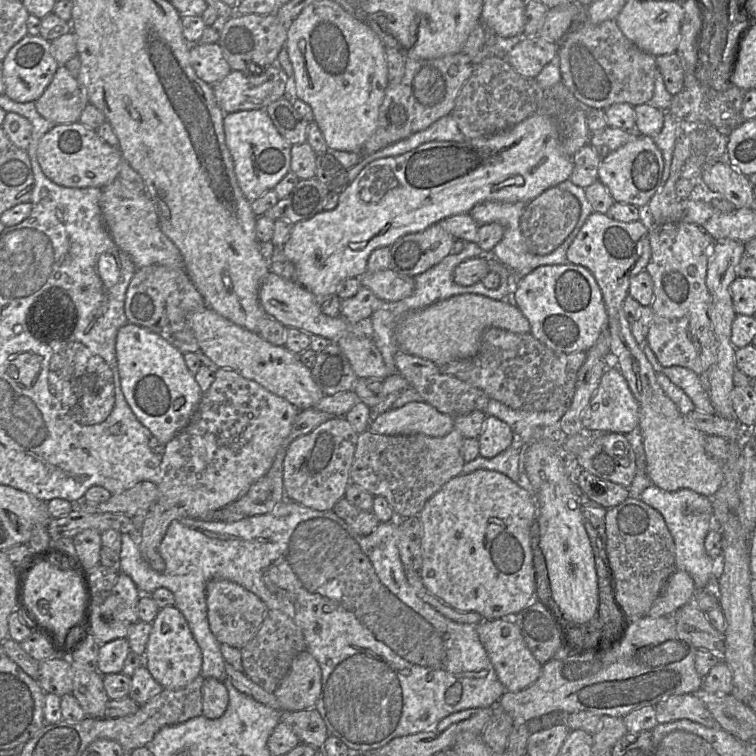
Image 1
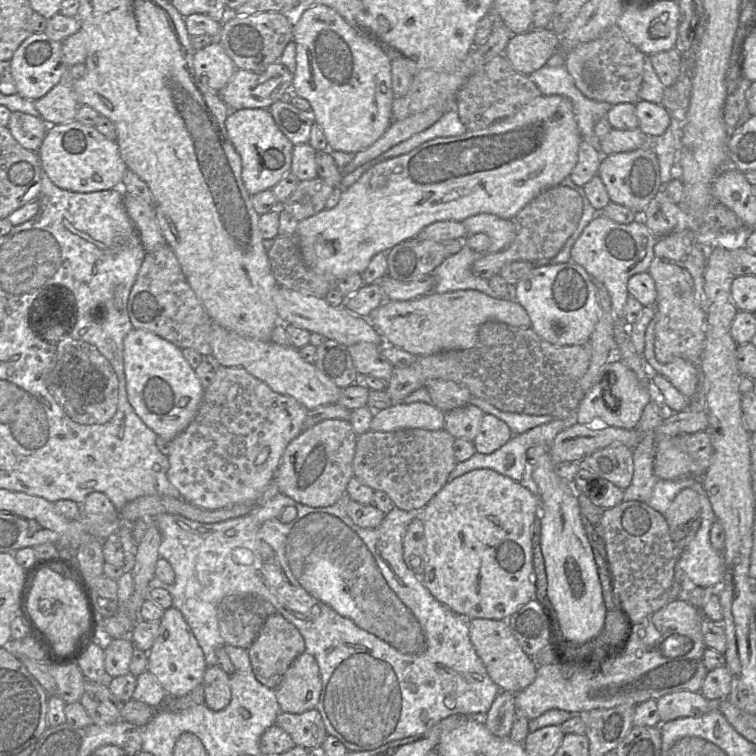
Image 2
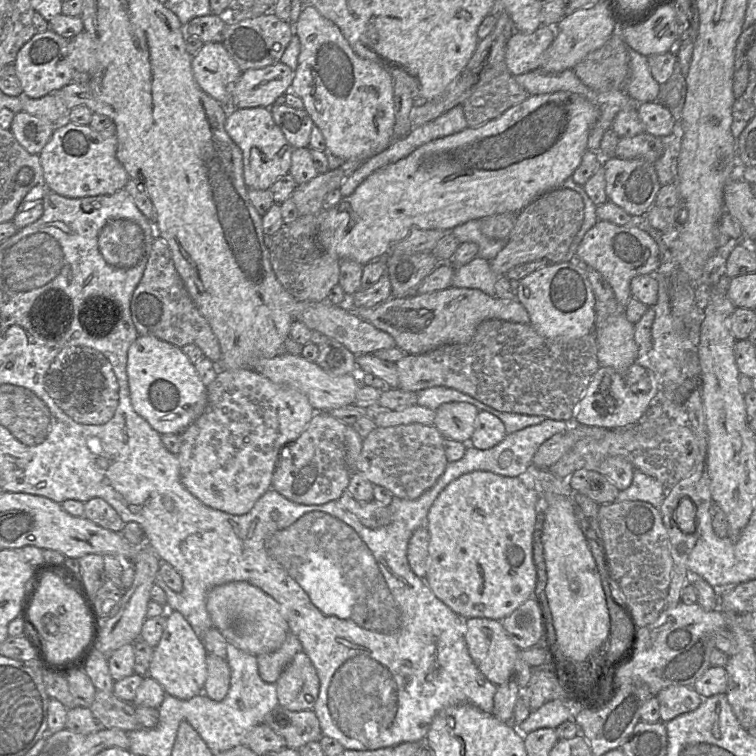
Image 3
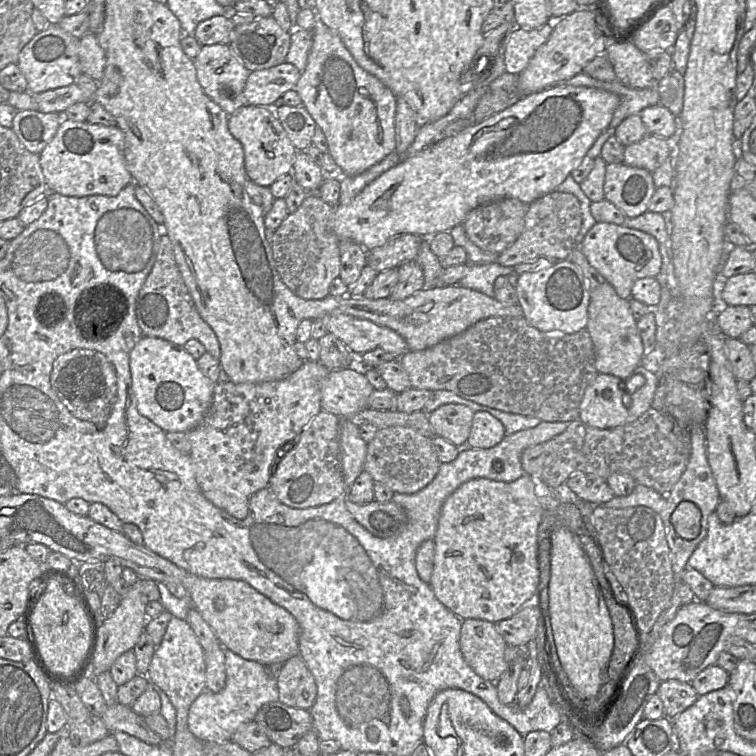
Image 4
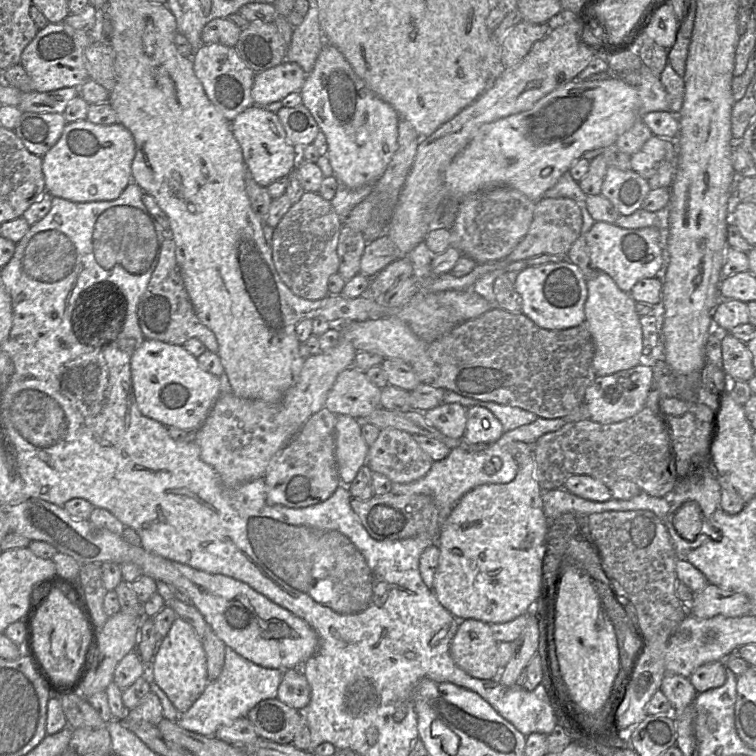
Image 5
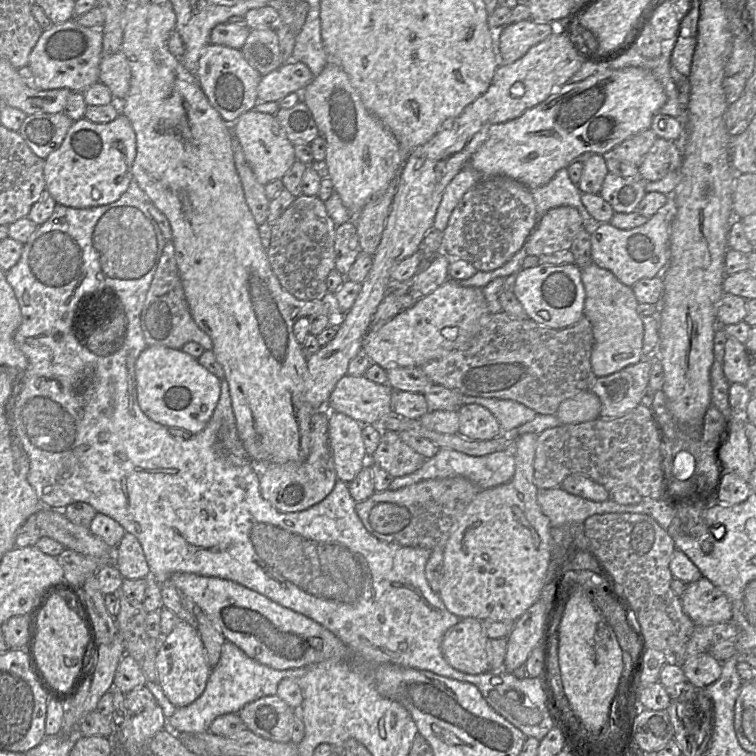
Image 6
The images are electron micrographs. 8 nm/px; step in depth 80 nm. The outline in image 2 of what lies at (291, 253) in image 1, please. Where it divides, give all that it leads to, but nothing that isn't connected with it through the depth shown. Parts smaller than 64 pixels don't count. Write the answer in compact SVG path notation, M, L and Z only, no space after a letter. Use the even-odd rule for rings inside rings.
M540 95L540 96L536 97L535 99L533 99L532 101L530 101L529 103L527 103L526 105L524 105L522 108L520 108L513 115L506 117L504 119L501 119L499 121L496 121L495 123L489 125L488 127L485 127L483 129L476 130L476 131L466 130L466 132L464 134L459 135L459 136L438 137L438 138L434 138L432 140L429 140L429 141L421 144L417 148L411 150L407 154L403 154L403 155L397 156L395 158L391 158L391 159L379 162L378 164L374 165L373 167L368 169L353 185L351 185L347 189L343 189L341 196L340 196L340 200L335 207L333 207L331 209L323 209L319 213L299 221L298 226L297 226L297 230L296 230L296 234L297 234L299 241L300 241L300 250L301 250L303 260L306 263L306 265L309 268L311 268L312 270L314 270L315 272L324 274L325 276L329 276L331 279L333 279L335 282L335 287L336 287L336 281L338 279L340 279L348 274L351 274L351 273L362 274L365 271L365 269L367 268L367 266L369 265L369 263L374 255L376 255L377 253L381 253L381 252L387 253L389 250L391 250L397 244L399 244L403 241L406 241L408 239L416 237L425 227L429 226L432 223L439 222L439 221L449 221L449 220L462 222L467 217L473 216L476 214L480 214L480 213L489 213L489 214L493 214L493 215L496 215L496 216L504 218L504 219L513 219L537 195L539 195L544 190L547 190L548 188L559 185L562 180L564 180L565 178L570 176L573 168L575 167L575 165L577 163L579 145L582 142L582 140L583 140L583 138L580 134L580 131L579 131L579 128L577 125L577 121L576 121L576 118L575 118L575 115L573 112L572 103L569 99L567 99L566 97L564 97L562 95L550 95L550 96Z

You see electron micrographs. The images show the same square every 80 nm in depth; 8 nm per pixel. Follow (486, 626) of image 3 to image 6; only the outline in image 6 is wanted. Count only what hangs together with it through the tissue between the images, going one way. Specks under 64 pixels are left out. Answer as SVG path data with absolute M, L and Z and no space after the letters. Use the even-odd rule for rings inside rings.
M463 618L444 635L441 651L454 669L477 675L490 671L486 637L482 622L476 618Z

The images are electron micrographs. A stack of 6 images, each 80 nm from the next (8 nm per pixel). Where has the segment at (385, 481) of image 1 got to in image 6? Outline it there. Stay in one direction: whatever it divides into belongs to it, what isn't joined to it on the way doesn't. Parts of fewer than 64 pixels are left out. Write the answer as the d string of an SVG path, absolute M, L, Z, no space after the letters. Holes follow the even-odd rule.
M383 430L380 443L369 460L396 478L417 471L426 458L404 443L397 432Z

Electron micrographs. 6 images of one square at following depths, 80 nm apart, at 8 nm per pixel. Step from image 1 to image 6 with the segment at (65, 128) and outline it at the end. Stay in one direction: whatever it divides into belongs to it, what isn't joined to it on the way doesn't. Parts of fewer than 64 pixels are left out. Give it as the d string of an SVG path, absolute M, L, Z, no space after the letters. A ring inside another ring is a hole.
M123 114L109 123L94 123L84 117L70 127L63 143L45 159L45 189L54 200L72 208L90 208L116 202L133 179L136 135Z

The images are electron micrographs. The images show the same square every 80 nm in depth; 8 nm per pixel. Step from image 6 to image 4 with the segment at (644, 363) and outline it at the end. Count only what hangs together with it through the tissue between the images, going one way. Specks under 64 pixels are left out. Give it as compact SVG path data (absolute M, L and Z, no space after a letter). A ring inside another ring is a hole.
M640 363L630 376L630 382L631 385L637 385L638 381L643 381L644 384L635 392L629 393L626 391L627 381L628 379L623 381L614 375L598 373L585 390L578 419L591 427L608 429L626 425L639 418L651 407L658 379L653 372Z

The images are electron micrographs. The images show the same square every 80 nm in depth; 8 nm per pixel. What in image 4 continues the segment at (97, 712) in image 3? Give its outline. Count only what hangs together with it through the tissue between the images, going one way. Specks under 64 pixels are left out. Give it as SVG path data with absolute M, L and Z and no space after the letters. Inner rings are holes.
M120 703L107 706L101 719L110 733L124 732L150 745L163 742L161 737L148 727L144 717L136 714L130 706Z

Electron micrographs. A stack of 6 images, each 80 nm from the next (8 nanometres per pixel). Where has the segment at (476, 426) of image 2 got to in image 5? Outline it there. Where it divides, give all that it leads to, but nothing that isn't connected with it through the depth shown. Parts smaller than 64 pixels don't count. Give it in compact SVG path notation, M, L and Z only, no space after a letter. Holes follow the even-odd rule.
M442 403L423 412L426 422L447 437L464 437L467 423L467 407L458 403Z

